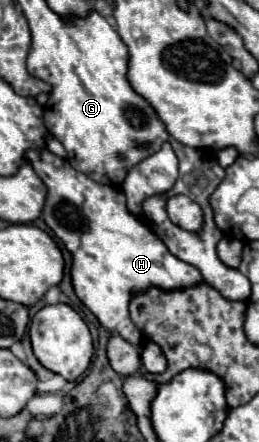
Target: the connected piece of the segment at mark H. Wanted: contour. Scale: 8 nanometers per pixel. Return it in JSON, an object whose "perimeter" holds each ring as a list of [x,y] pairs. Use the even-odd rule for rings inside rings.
{"perimeter":[[[49,149],[29,151],[27,159],[31,161],[35,173],[43,179],[43,183],[49,189],[45,209],[43,209],[43,219],[49,225],[49,229],[55,233],[55,237],[61,239],[73,255],[71,279],[73,279],[77,297],[91,309],[91,313],[99,319],[99,323],[105,329],[109,329],[115,335],[121,335],[131,345],[143,345],[145,339],[141,337],[141,333],[137,331],[137,327],[133,325],[133,321],[129,317],[131,297],[147,293],[151,287],[157,287],[163,291],[193,287],[203,281],[201,271],[197,267],[177,259],[175,255],[171,255],[169,249],[165,245],[161,245],[157,235],[137,215],[129,213],[129,209],[125,205],[125,195],[121,189],[117,189],[117,187],[113,189],[109,185],[95,183],[87,175],[81,175],[79,171],[75,171],[65,159],[53,155]]]}

